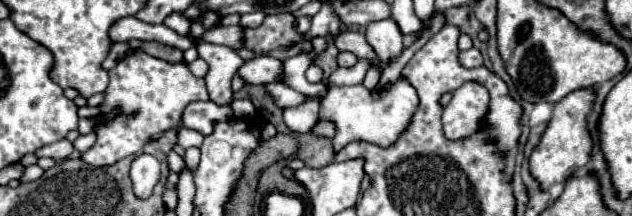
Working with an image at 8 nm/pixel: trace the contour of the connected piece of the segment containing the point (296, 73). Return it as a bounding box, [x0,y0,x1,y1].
[282,36,328,98]

